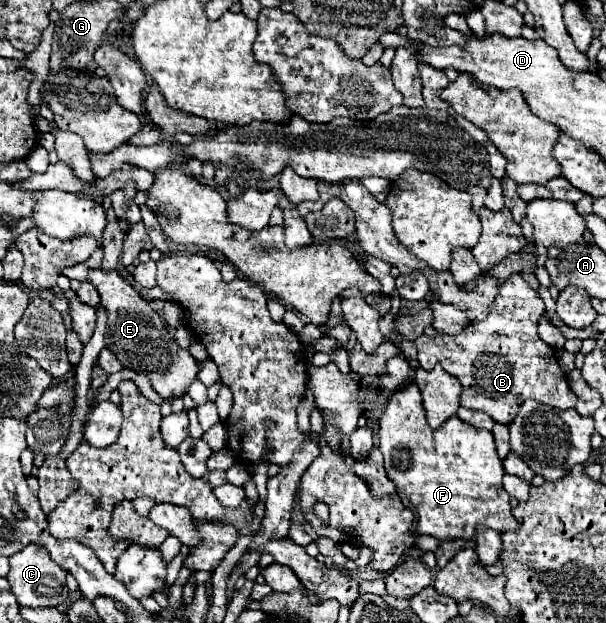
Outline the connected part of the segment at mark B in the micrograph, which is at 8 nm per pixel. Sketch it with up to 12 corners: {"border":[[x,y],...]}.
{"border":[[512,274],[486,320],[418,336],[460,404],[510,424],[526,398],[574,408],[538,336],[544,302]]}

